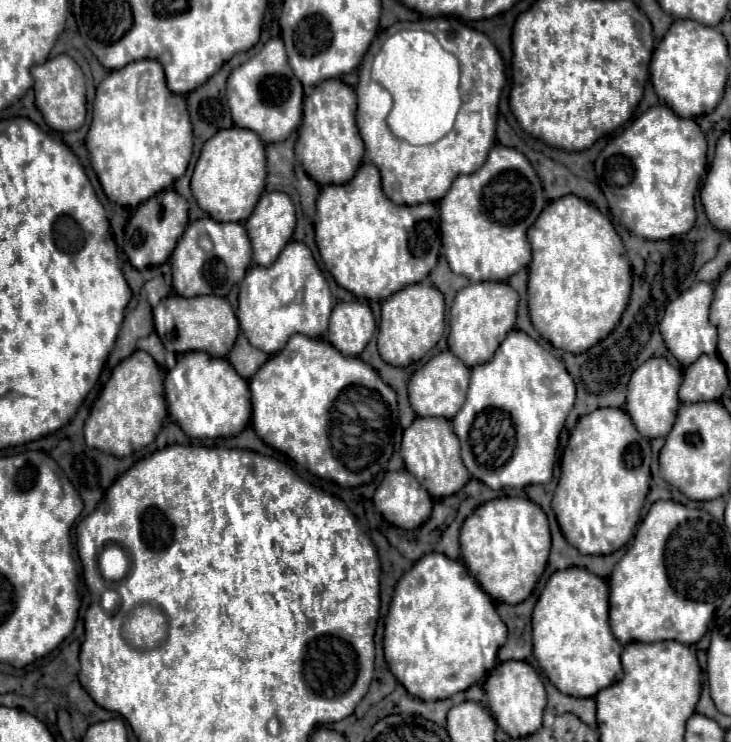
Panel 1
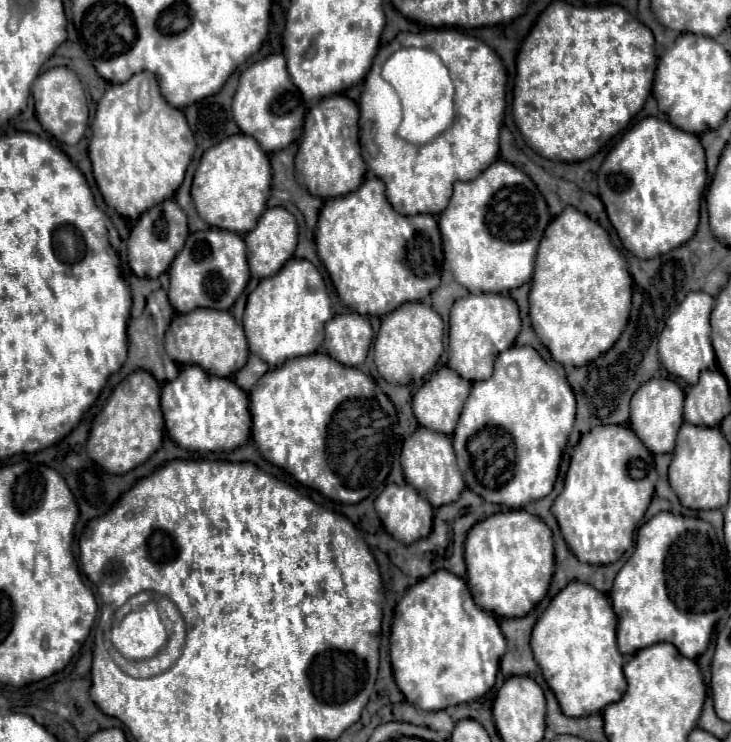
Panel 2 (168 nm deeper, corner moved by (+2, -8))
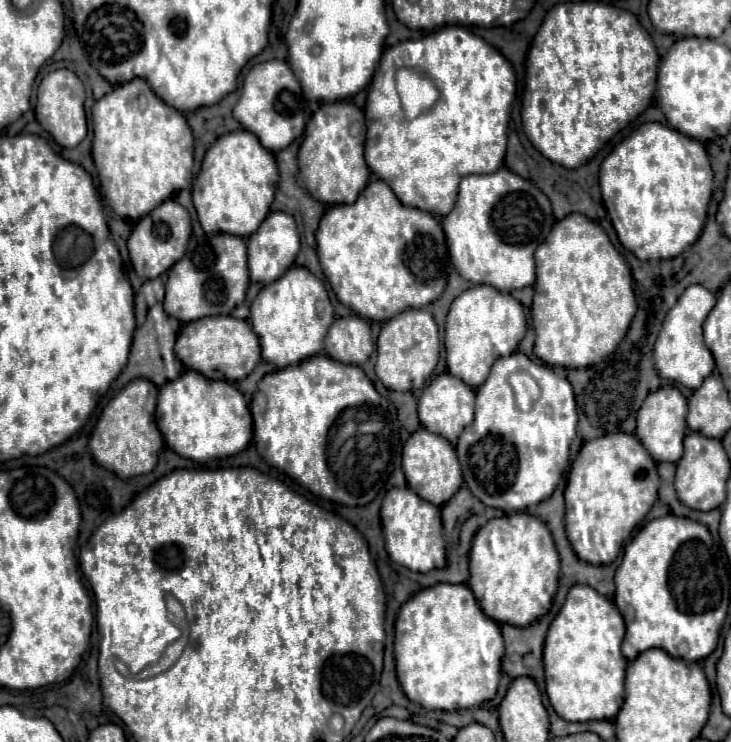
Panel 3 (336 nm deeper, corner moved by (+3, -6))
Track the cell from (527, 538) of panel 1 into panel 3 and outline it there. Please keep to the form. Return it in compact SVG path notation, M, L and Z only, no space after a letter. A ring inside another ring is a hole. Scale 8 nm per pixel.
M529 513L491 519L473 539L469 553L469 589L483 613L495 623L527 627L549 613L557 593L559 555L547 525Z

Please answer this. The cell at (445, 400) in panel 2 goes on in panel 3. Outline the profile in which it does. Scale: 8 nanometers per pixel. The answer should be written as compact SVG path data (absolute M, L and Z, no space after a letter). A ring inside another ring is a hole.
M449 373L437 375L419 399L419 419L423 427L429 429L431 433L445 437L453 445L457 443L461 431L473 423L473 415L475 415L475 391Z

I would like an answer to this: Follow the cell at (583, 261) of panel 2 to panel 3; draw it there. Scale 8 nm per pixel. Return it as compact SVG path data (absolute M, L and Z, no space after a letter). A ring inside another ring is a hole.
M581 213L555 223L549 239L535 251L537 281L533 285L535 355L555 367L589 367L609 357L623 341L637 311L631 271L609 235Z

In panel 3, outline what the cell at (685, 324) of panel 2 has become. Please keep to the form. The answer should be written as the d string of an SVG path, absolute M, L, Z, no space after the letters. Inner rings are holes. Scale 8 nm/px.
M689 285L685 293L677 299L675 307L669 309L669 313L661 323L661 331L653 347L655 371L659 373L659 377L677 381L687 389L697 389L701 387L705 377L711 375L711 371L715 369L715 361L711 351L703 343L701 325L705 321L705 315L709 315L709 311L713 309L713 305L715 305L715 295L709 289L701 285Z

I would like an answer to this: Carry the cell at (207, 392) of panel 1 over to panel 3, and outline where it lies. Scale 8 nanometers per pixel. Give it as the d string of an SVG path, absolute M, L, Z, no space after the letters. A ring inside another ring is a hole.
M185 371L161 387L155 421L171 451L197 463L239 455L253 437L253 419L243 393L233 383L211 381L197 371Z

